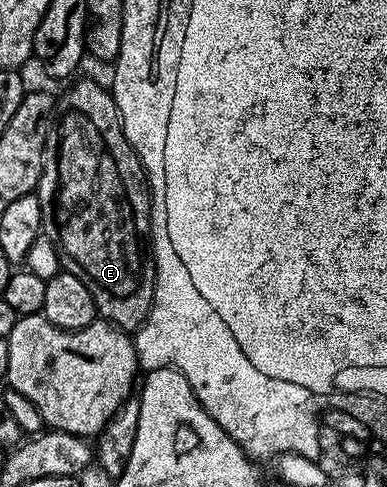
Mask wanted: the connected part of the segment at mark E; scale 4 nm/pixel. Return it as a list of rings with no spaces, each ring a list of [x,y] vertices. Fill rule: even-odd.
[[[77,81],[57,98],[57,116],[53,118],[52,129],[58,133],[46,133],[43,171],[36,190],[42,212],[42,232],[56,243],[63,270],[76,275],[80,283],[92,291],[98,317],[119,330],[136,331],[145,323],[154,302],[150,186],[142,160],[122,130],[113,92],[94,81]]]

